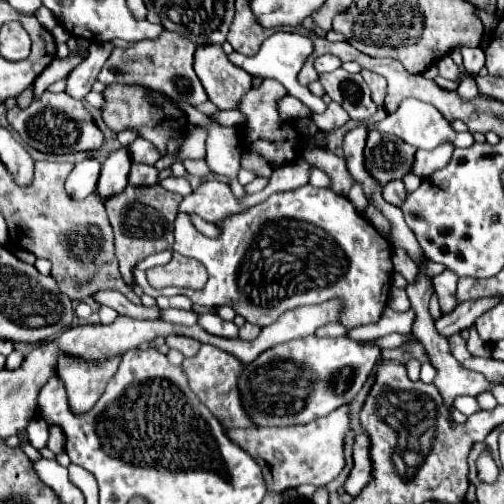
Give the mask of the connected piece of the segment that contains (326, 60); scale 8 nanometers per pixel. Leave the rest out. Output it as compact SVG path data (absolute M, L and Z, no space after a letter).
M321 55L321 57L315 59L317 73L327 73L327 71L333 71L337 67L341 67L341 61L337 57L333 57L333 55Z

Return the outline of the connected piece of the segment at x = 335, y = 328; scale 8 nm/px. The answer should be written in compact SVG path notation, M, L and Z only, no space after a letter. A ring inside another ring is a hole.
M329 323L329 325L323 325L315 331L317 337L337 337L337 335L345 335L347 331L339 325L339 323Z

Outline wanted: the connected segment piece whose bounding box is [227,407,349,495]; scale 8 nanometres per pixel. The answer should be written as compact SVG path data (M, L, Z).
M349 407L337 409L333 413L329 413L327 417L321 417L317 421L311 421L307 425L291 425L291 427L269 427L269 429L257 429L257 427L247 427L247 429L227 429L227 437L237 443L243 451L247 451L257 465L261 467L265 485L267 485L267 493L271 495L279 495L285 493L287 489L297 489L299 485L315 485L315 487L323 487L329 481L333 481L339 471L345 465L345 457L343 457L343 437L349 429Z

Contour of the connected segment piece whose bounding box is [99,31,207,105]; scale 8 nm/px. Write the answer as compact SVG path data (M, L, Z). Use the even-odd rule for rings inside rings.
M173 31L161 33L161 37L151 41L139 41L129 49L113 49L111 57L103 65L99 73L99 81L103 85L111 83L137 83L145 87L153 87L161 93L165 93L171 99L181 99L191 105L199 105L207 101L207 93L193 69L193 53L195 43L191 43L185 37L179 37Z

